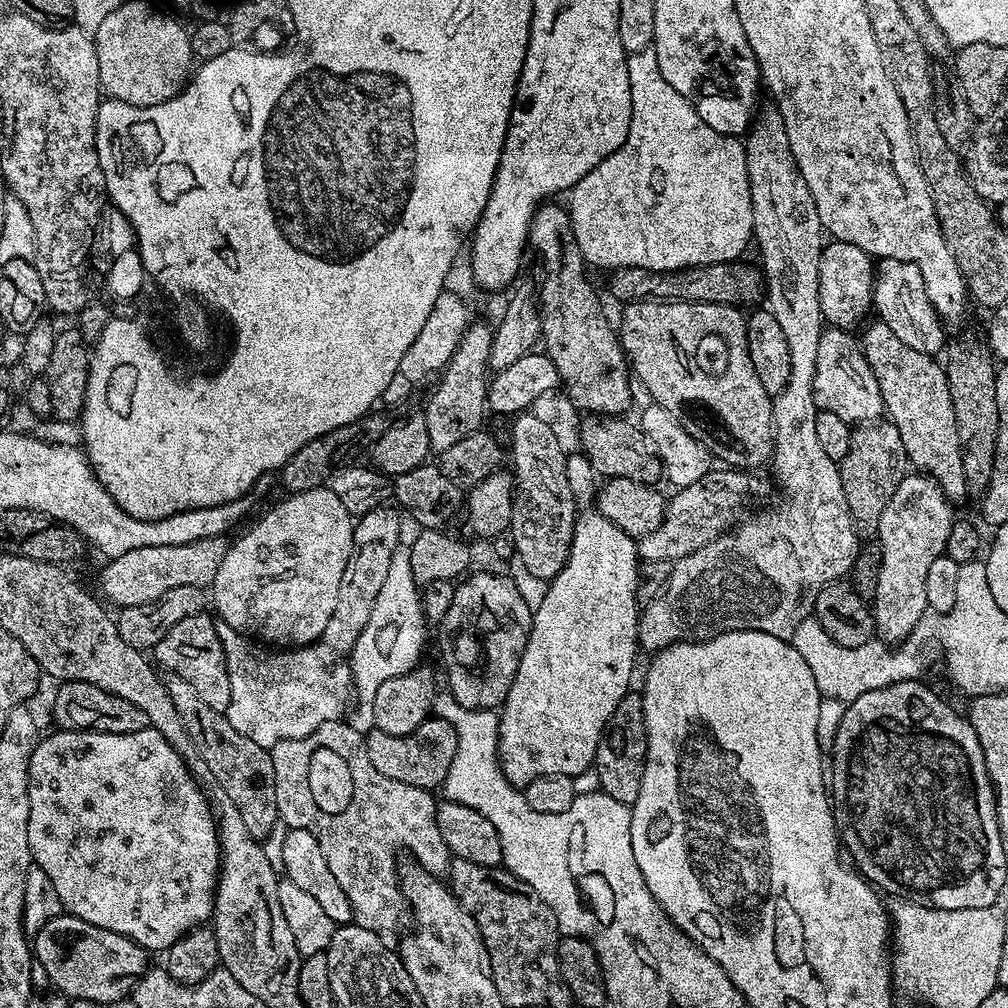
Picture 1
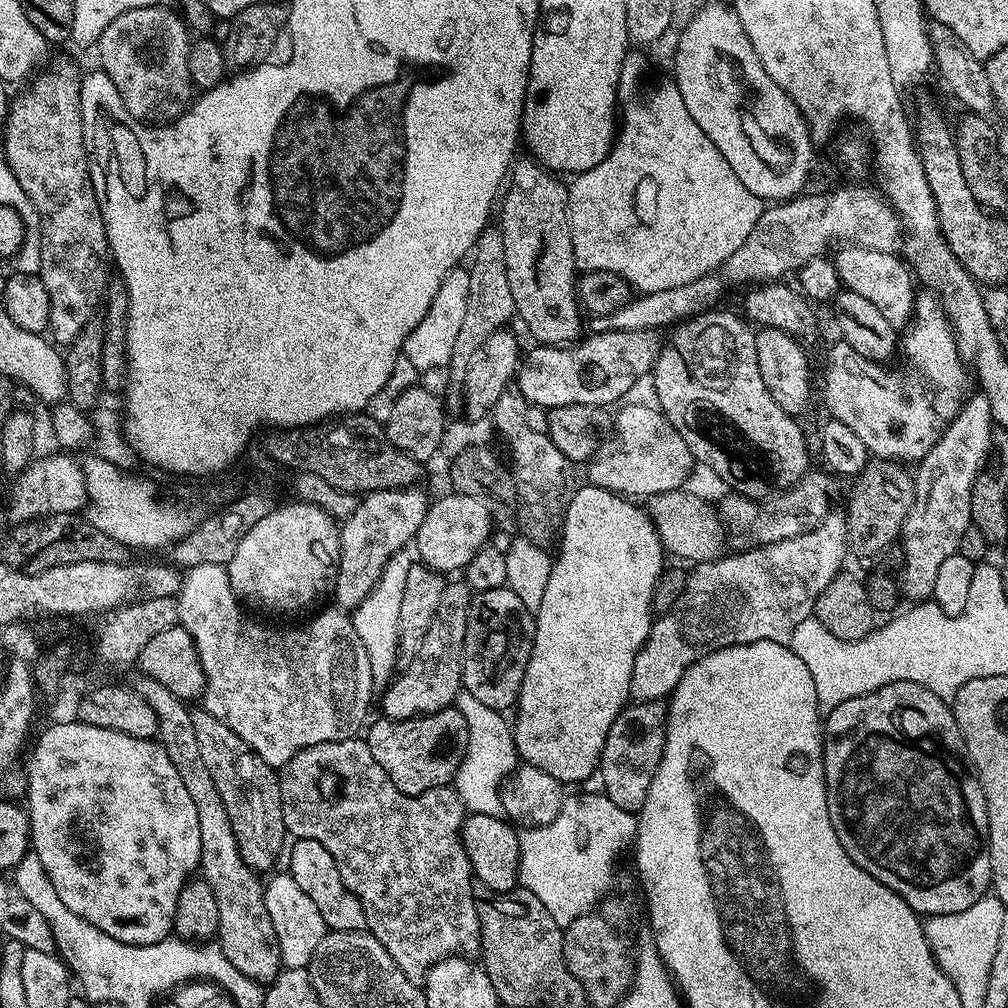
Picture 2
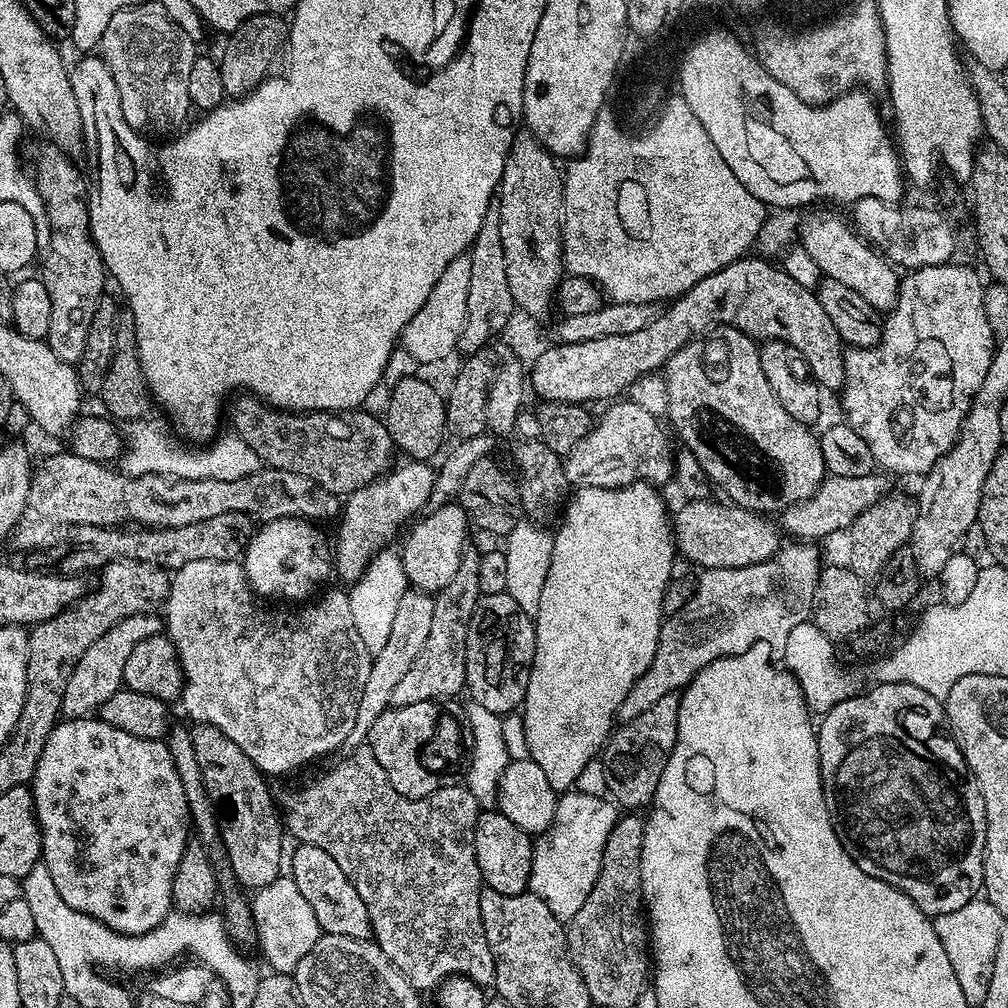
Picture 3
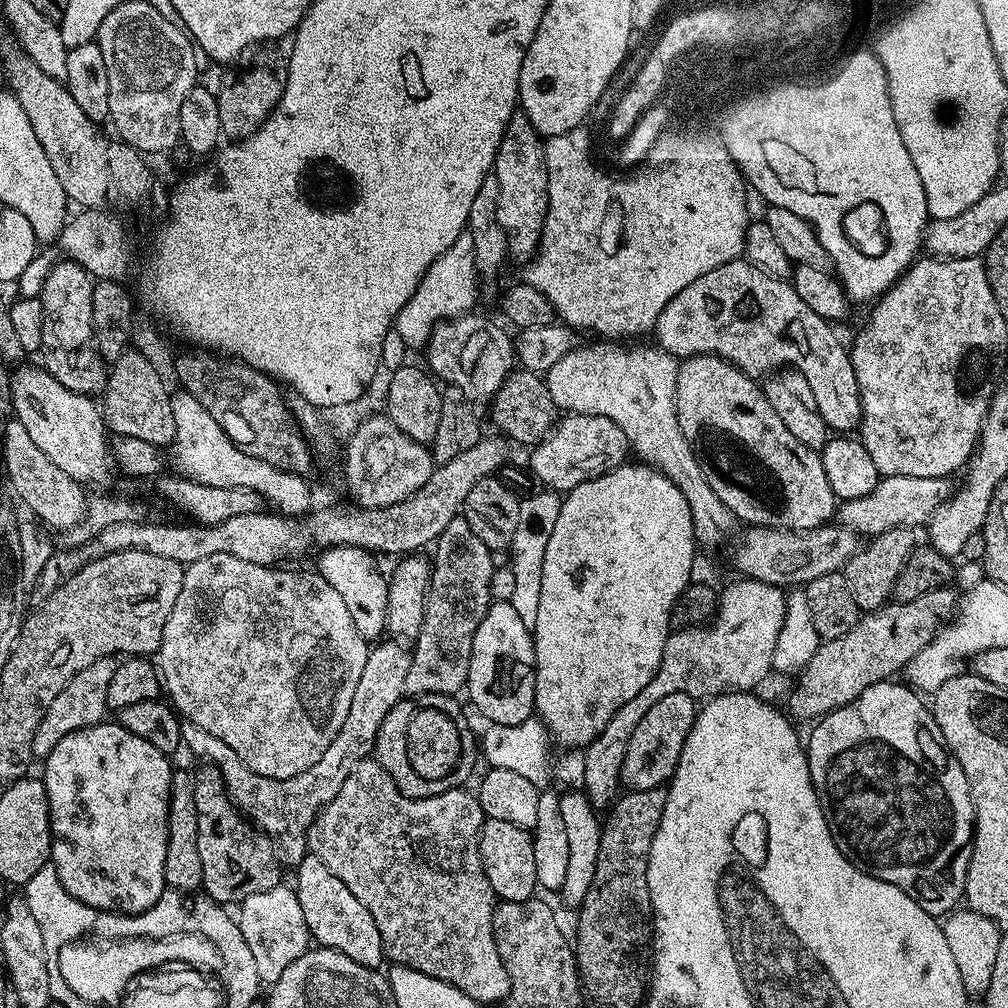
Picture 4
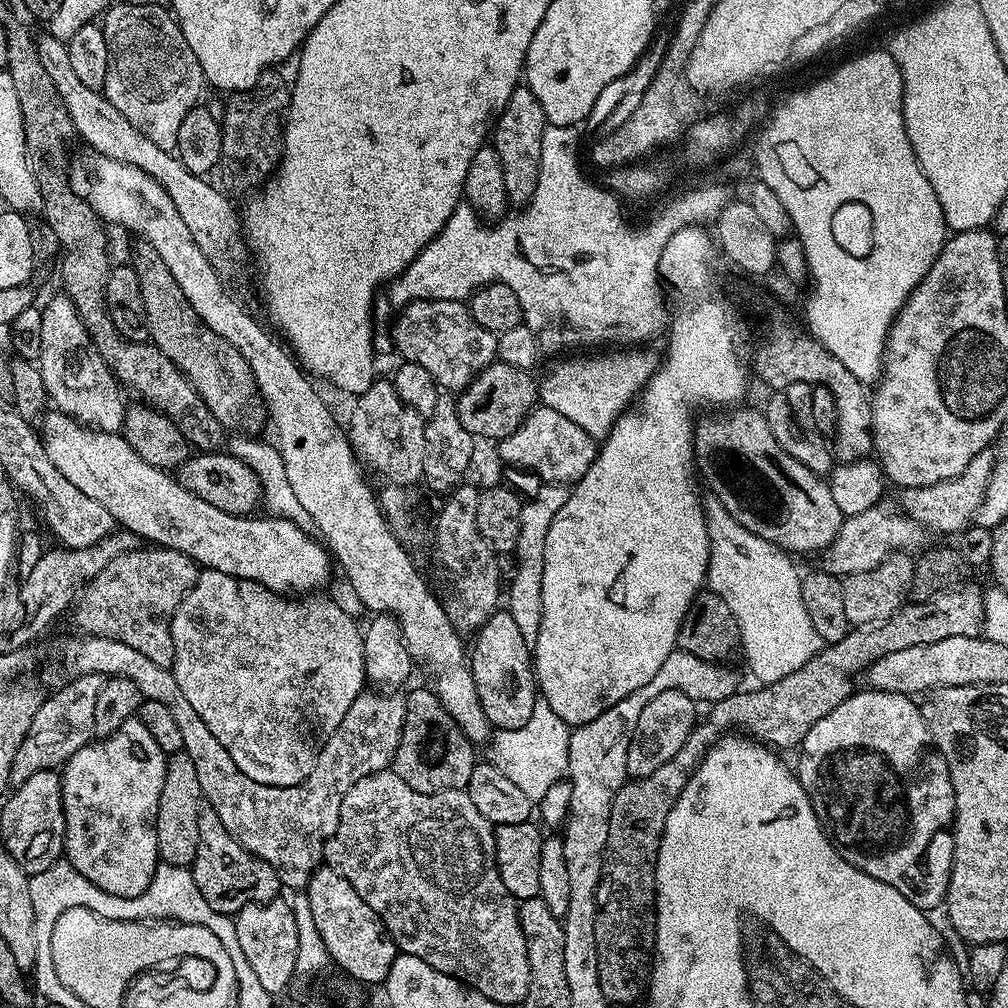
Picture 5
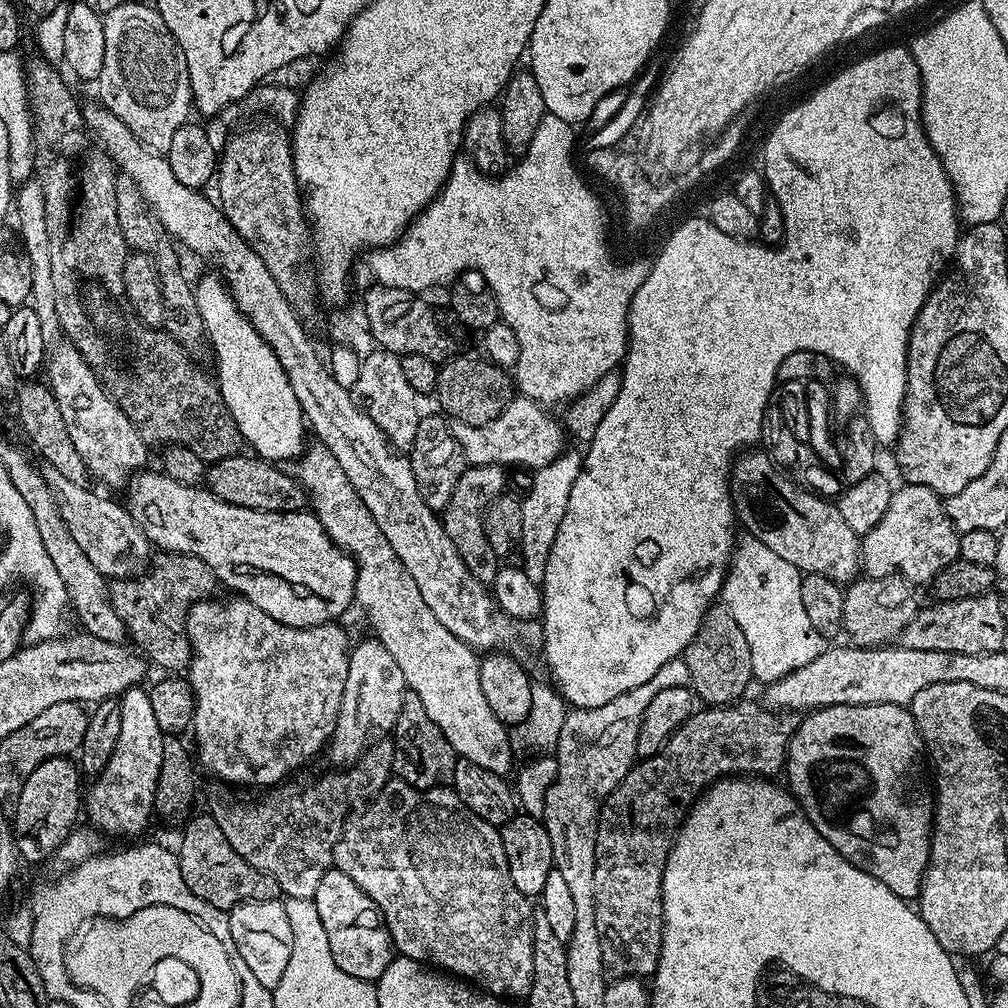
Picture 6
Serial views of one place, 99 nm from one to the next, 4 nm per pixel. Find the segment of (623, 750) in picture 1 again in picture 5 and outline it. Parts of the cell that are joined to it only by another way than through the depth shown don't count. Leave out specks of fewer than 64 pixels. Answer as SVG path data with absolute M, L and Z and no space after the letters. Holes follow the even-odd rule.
M662 690L658 698L650 698L646 710L638 714L638 726L634 726L630 750L626 750L626 770L629 777L654 774L658 766L670 762L670 758L674 758L674 754L678 754L682 746L686 746L686 738L690 738L693 728L698 723L696 708L697 701L691 700L687 692L678 690Z

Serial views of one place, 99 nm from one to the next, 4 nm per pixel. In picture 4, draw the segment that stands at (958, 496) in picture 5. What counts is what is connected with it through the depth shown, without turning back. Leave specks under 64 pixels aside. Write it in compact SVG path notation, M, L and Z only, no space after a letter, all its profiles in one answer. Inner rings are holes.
M885 476L879 480L874 486L874 490L870 490L868 494L862 494L862 498L854 498L853 500L843 501L837 507L834 516L841 528L849 528L852 532L863 534L865 537L871 538L886 530L894 530L895 528L911 528L913 530L927 525L928 519L934 514L934 510L938 510L938 506L943 504L954 491L953 481L947 476L942 478L910 478L909 476Z

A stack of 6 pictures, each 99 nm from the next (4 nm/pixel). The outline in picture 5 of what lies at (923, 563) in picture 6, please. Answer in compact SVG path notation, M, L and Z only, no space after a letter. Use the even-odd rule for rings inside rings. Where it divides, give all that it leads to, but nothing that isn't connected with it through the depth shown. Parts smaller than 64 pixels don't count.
M884 507L862 510L862 514L844 518L844 524L838 530L834 542L830 542L830 546L822 553L823 571L829 572L832 576L847 578L874 570L887 556L892 556L896 552L912 554L925 547L926 529L923 524L905 516L903 511L895 507L894 509Z

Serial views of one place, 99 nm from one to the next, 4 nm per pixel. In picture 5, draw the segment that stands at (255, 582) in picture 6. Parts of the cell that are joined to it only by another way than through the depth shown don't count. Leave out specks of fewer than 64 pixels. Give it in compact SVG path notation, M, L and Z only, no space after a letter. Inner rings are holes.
M59 410L45 411L43 422L43 444L59 473L78 486L87 497L94 498L104 506L121 529L132 531L149 545L173 548L204 568L214 568L243 580L253 580L281 594L308 594L311 588L320 588L333 579L334 560L327 547L315 535L302 531L293 520L281 520L278 516L267 514L226 514L226 510L218 510L218 506L202 502L198 494L190 494L190 490L177 482L171 471L144 462L120 432L98 432Z

